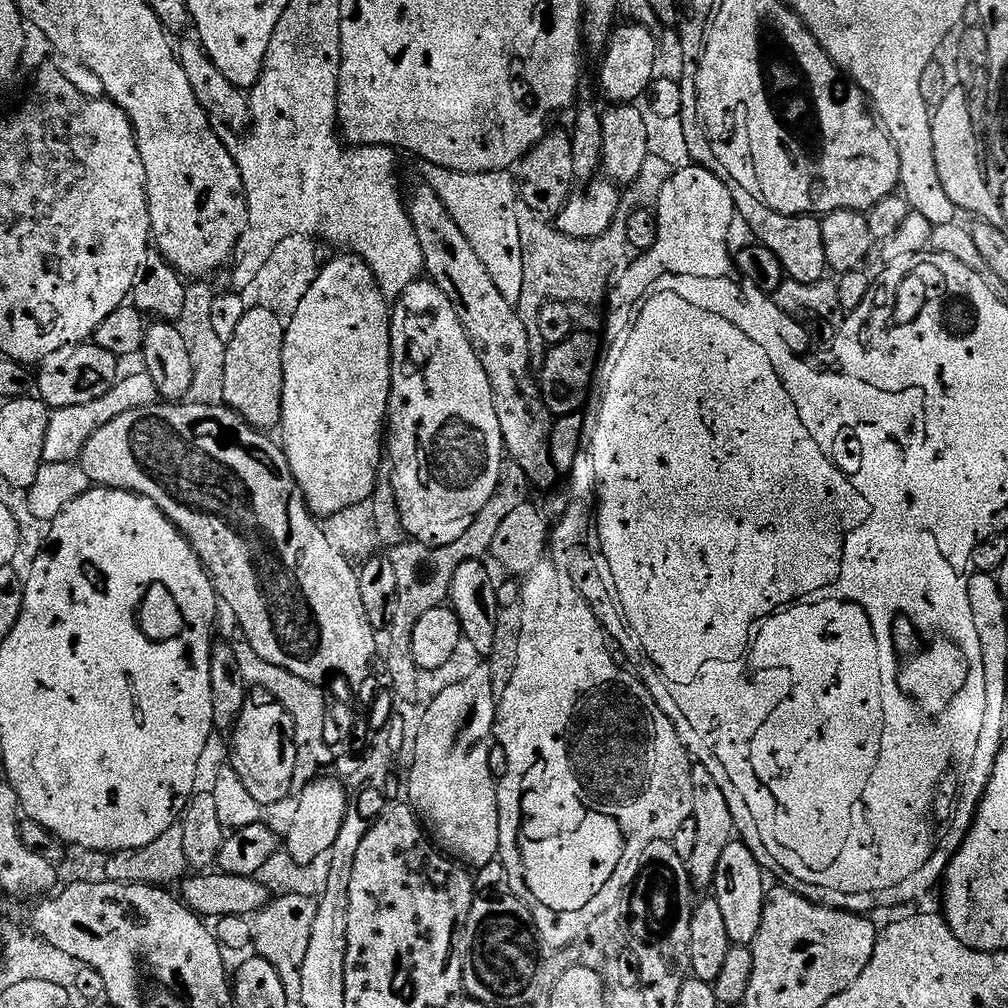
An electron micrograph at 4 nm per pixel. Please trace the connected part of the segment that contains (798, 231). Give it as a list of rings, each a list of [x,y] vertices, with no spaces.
[[[742,182],[733,183],[731,189],[739,219],[745,220],[749,230],[756,235],[753,237],[773,252],[787,279],[797,280],[800,284],[816,284],[825,279],[824,272],[828,268],[826,250],[822,242],[821,221],[815,215],[787,216],[776,212],[759,195],[753,194],[753,191],[751,194]]]

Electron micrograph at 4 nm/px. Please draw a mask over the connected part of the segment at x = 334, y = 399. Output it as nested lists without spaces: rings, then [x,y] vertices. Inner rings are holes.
[[[336,254],[332,261],[328,265],[321,267],[316,273],[314,282],[310,286],[310,290],[306,290],[306,298],[302,298],[302,302],[298,302],[298,310],[292,317],[287,321],[286,331],[284,334],[284,349],[282,350],[282,370],[284,371],[284,385],[282,386],[282,418],[278,425],[278,432],[284,435],[284,440],[282,439],[282,447],[286,458],[290,462],[290,470],[294,474],[294,478],[298,482],[298,486],[302,490],[304,495],[304,500],[308,504],[308,507],[312,509],[313,513],[317,517],[327,518],[329,516],[334,516],[340,511],[346,510],[348,507],[354,506],[356,503],[365,503],[371,501],[372,492],[376,489],[376,482],[378,477],[381,475],[382,469],[380,469],[380,456],[382,460],[382,453],[386,448],[386,421],[388,419],[388,399],[392,393],[392,321],[390,319],[390,304],[389,301],[384,299],[382,290],[378,286],[376,281],[376,275],[370,270],[370,266],[366,266],[366,262],[361,256],[354,256],[351,254]]]

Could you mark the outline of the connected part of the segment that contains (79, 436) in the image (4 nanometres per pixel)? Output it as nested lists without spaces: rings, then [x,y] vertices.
[[[151,382],[144,384],[117,383],[116,387],[110,389],[102,398],[94,402],[86,402],[82,406],[66,406],[57,408],[48,417],[46,426],[46,442],[42,442],[42,458],[44,463],[66,462],[67,464],[79,461],[86,442],[98,430],[102,430],[104,424],[114,422],[118,414],[126,414],[126,410],[141,408],[147,404],[157,403],[158,393]]]

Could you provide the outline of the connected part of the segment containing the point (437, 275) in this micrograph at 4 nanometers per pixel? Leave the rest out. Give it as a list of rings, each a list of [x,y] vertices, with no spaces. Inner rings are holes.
[[[427,186],[416,188],[406,200],[408,216],[412,219],[414,230],[418,234],[418,242],[422,246],[422,258],[424,259],[424,272],[430,277],[432,283],[437,284],[450,298],[462,326],[466,330],[466,338],[470,338],[470,346],[474,354],[478,354],[478,362],[482,362],[482,370],[486,370],[486,378],[490,378],[490,390],[494,398],[494,410],[498,414],[498,426],[502,426],[502,438],[504,439],[504,451],[522,470],[528,475],[529,481],[540,488],[548,488],[558,479],[556,468],[552,464],[552,455],[548,449],[550,434],[552,433],[552,411],[546,406],[546,402],[540,396],[540,386],[531,364],[528,351],[530,342],[527,338],[526,327],[523,326],[517,309],[502,293],[498,286],[494,286],[494,278],[486,274],[486,266],[482,266],[482,258],[474,254],[474,246],[466,242],[466,234],[458,230],[458,222],[446,210],[442,198],[434,194],[434,190]]]

